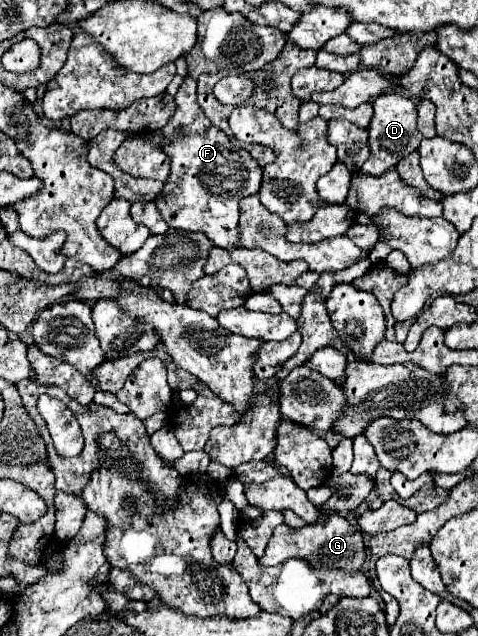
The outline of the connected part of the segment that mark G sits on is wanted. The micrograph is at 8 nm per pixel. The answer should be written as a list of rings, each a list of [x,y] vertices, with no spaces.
[[[330,515],[324,523],[306,525],[300,529],[292,529],[288,525],[278,525],[266,545],[264,557],[260,557],[258,561],[260,561],[260,565],[272,567],[272,565],[280,565],[282,561],[288,561],[292,557],[304,559],[316,569],[344,569],[344,571],[360,569],[366,561],[362,531],[358,527],[354,527],[342,515]]]

